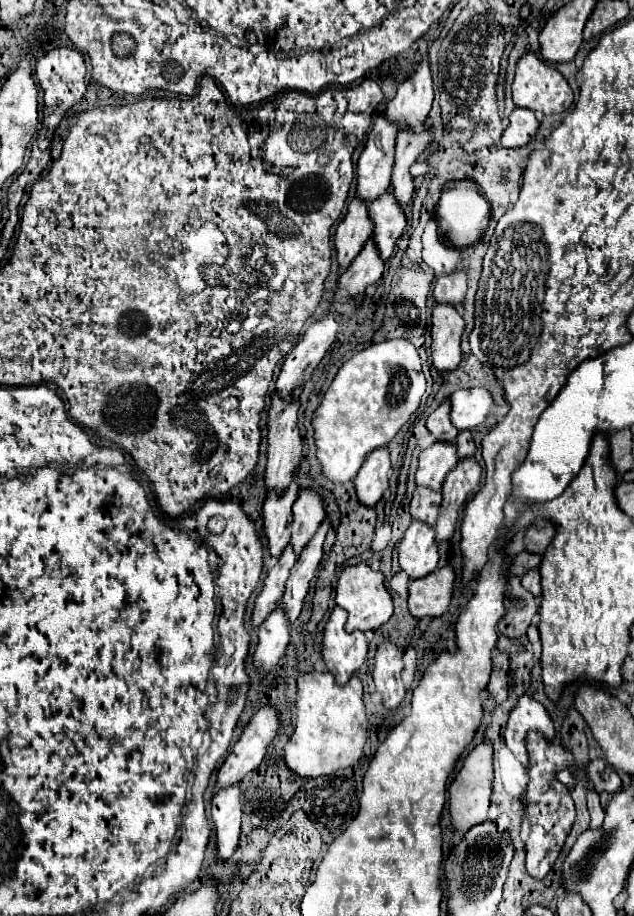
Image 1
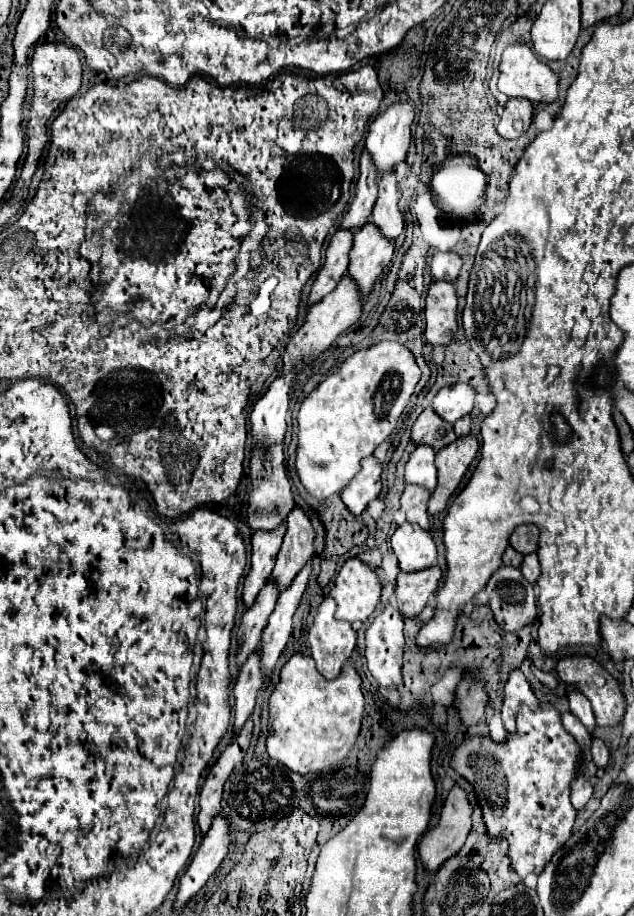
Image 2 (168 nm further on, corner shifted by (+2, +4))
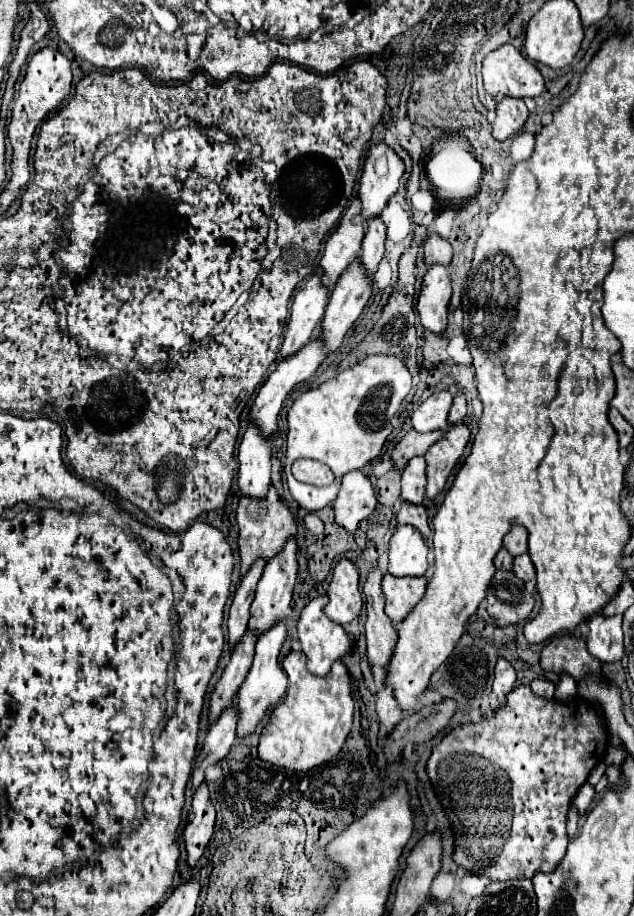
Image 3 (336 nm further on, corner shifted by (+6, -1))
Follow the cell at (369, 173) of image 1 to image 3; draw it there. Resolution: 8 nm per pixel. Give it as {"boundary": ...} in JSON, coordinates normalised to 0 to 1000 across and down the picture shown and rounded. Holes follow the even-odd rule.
{"boundary":[[[557,218],[538,238],[532,251],[525,251],[513,264],[513,273],[503,290],[513,295],[509,310],[528,312],[541,295],[569,277],[573,262],[573,238],[569,238],[569,218]]]}

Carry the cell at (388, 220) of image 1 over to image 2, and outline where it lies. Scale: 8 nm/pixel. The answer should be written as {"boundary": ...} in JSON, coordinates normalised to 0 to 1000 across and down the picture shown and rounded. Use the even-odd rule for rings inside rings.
{"boundary":[[[588,243],[576,246],[557,257],[557,270],[550,274],[547,300],[563,311],[573,326],[588,318],[595,300],[610,291],[620,281],[620,263],[601,261],[601,254],[588,250]]]}

